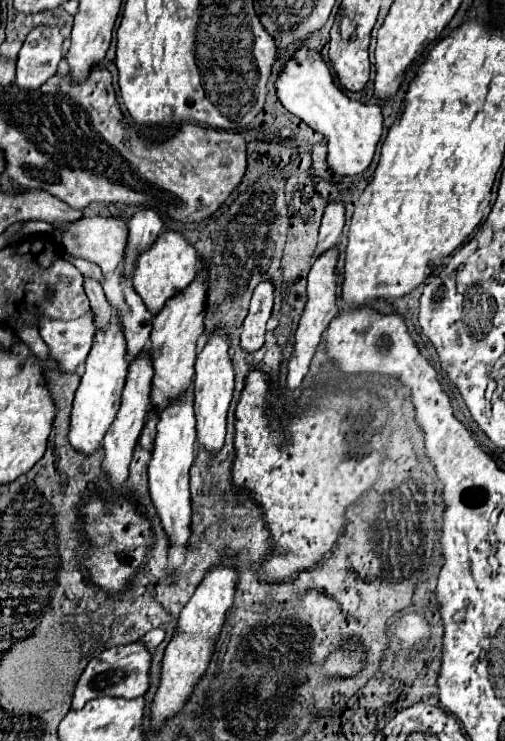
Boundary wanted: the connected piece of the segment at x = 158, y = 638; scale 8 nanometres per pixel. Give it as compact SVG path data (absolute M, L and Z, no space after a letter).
M150 630L144 638L140 638L140 642L144 642L148 648L154 650L154 648L164 640L164 636L166 636L164 630Z

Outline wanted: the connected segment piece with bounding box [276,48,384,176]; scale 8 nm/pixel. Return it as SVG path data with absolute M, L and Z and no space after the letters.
M300 48L290 62L286 62L278 82L278 100L282 106L302 118L310 128L324 134L328 140L328 166L334 174L354 176L364 172L382 138L384 116L378 104L362 104L348 100L348 96L332 82L332 74L320 54Z

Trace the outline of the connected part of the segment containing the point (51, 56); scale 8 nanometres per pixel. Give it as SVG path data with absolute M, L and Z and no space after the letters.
M36 26L26 36L16 64L16 86L20 90L38 90L48 78L56 74L56 66L62 60L62 52L60 52L62 42L64 38L56 26Z

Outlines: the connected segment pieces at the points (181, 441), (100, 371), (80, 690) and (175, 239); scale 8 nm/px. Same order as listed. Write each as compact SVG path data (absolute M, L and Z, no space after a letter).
M186 394L176 400L172 406L160 412L158 434L154 440L152 460L148 464L148 478L150 478L150 498L156 506L160 516L162 528L168 538L168 568L180 568L186 562L188 540L192 536L192 504L190 504L190 476L188 470L196 458L196 428L194 428L194 408L192 396Z
M118 316L112 318L104 332L96 332L96 342L86 360L86 372L80 380L80 386L74 396L74 406L70 414L70 432L68 440L76 452L88 456L102 448L102 438L116 420L116 412L120 408L120 396L128 372L128 360L124 356L124 334L120 332Z
M140 642L116 646L104 650L98 658L92 658L82 672L74 696L72 696L72 710L82 710L86 702L100 696L120 696L120 698L138 698L148 690L148 670L150 670L152 652L148 652Z
M168 230L160 234L156 244L152 244L152 248L138 258L138 268L134 272L132 284L134 284L134 290L140 294L140 298L144 300L148 312L156 316L172 296L176 296L178 292L190 286L198 270L200 270L200 258L194 246L190 246L182 234Z

